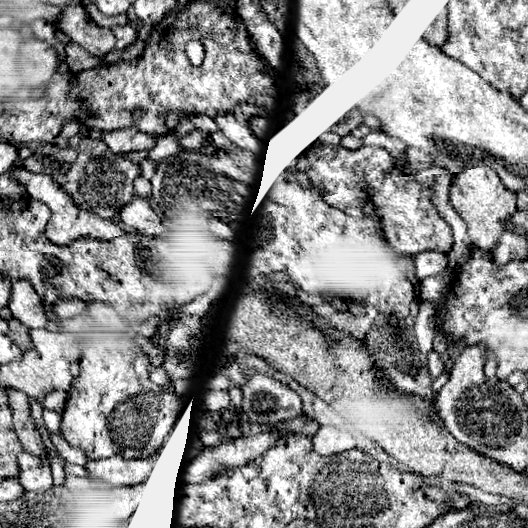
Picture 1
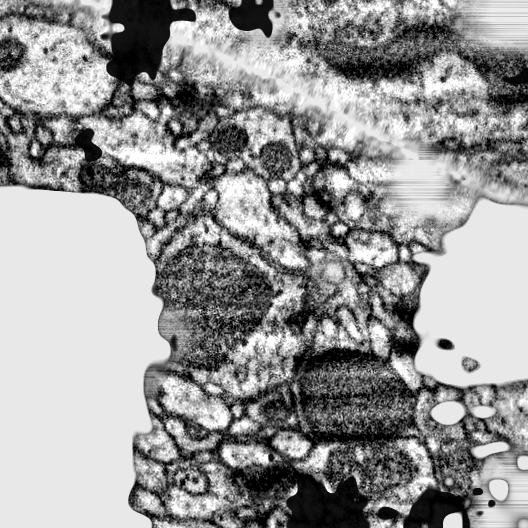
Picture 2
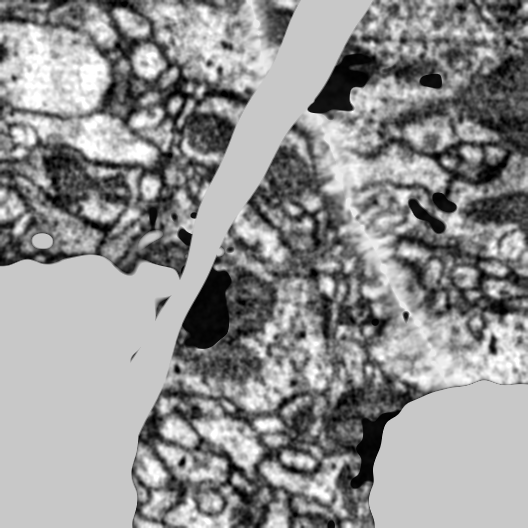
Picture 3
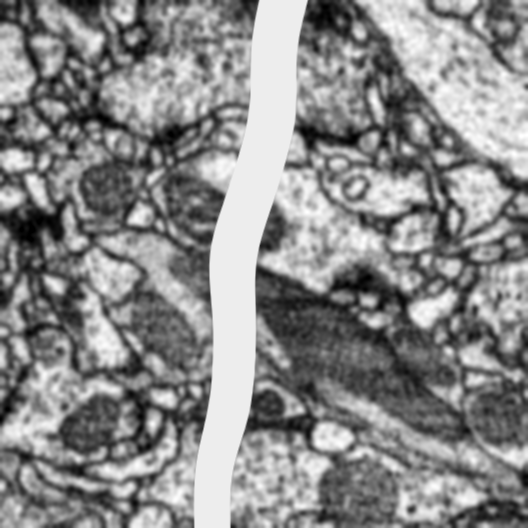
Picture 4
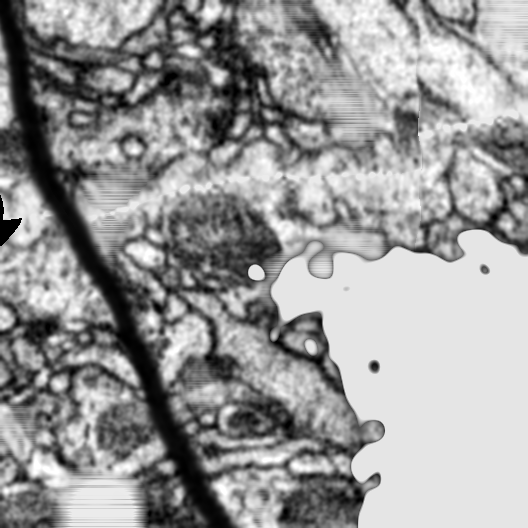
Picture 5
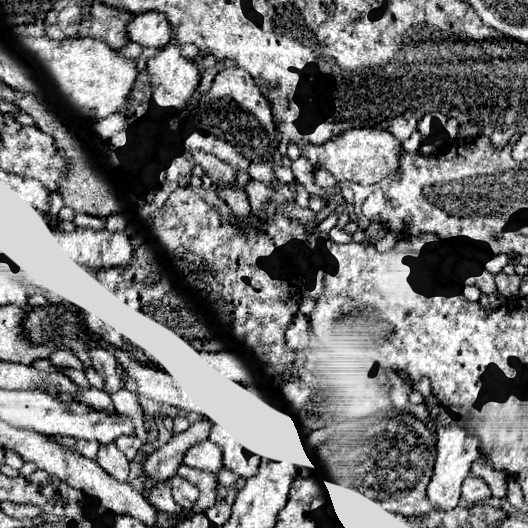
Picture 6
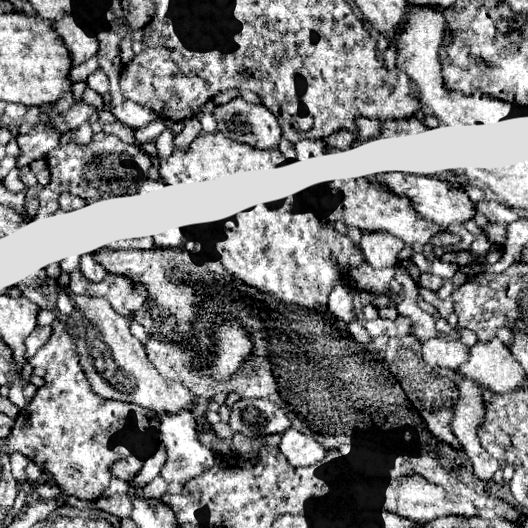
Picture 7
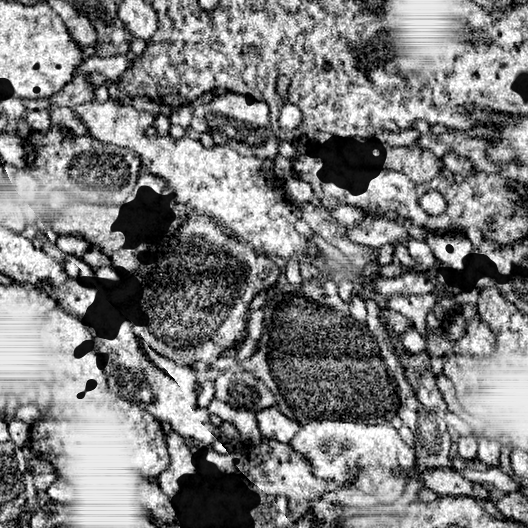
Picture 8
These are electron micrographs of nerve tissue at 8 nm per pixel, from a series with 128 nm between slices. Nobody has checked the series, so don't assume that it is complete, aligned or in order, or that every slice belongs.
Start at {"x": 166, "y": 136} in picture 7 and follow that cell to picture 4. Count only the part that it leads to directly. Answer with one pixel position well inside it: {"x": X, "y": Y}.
{"x": 153, "y": 177}

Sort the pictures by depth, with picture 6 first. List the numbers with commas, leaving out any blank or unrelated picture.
6, 3, 2, 8, 7, 4, 1, 5

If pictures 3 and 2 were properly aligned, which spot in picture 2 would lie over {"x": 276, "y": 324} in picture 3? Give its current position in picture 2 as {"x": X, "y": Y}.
{"x": 272, "y": 312}

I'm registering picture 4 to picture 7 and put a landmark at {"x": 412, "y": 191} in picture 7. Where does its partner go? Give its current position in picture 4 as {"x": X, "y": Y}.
{"x": 435, "y": 177}

